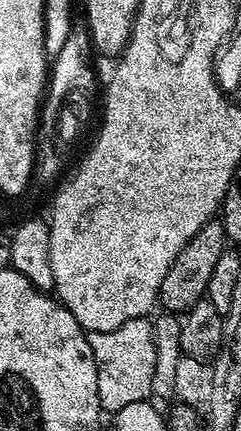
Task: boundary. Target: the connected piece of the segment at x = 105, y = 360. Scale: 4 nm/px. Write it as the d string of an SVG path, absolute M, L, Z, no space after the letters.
M149 319L129 320L124 322L124 326L116 326L116 330L92 332L89 333L88 339L92 346L92 354L96 358L96 390L100 394L103 413L113 414L124 410L124 406L132 406L132 402L151 399L152 373L156 370L156 342L154 325Z

